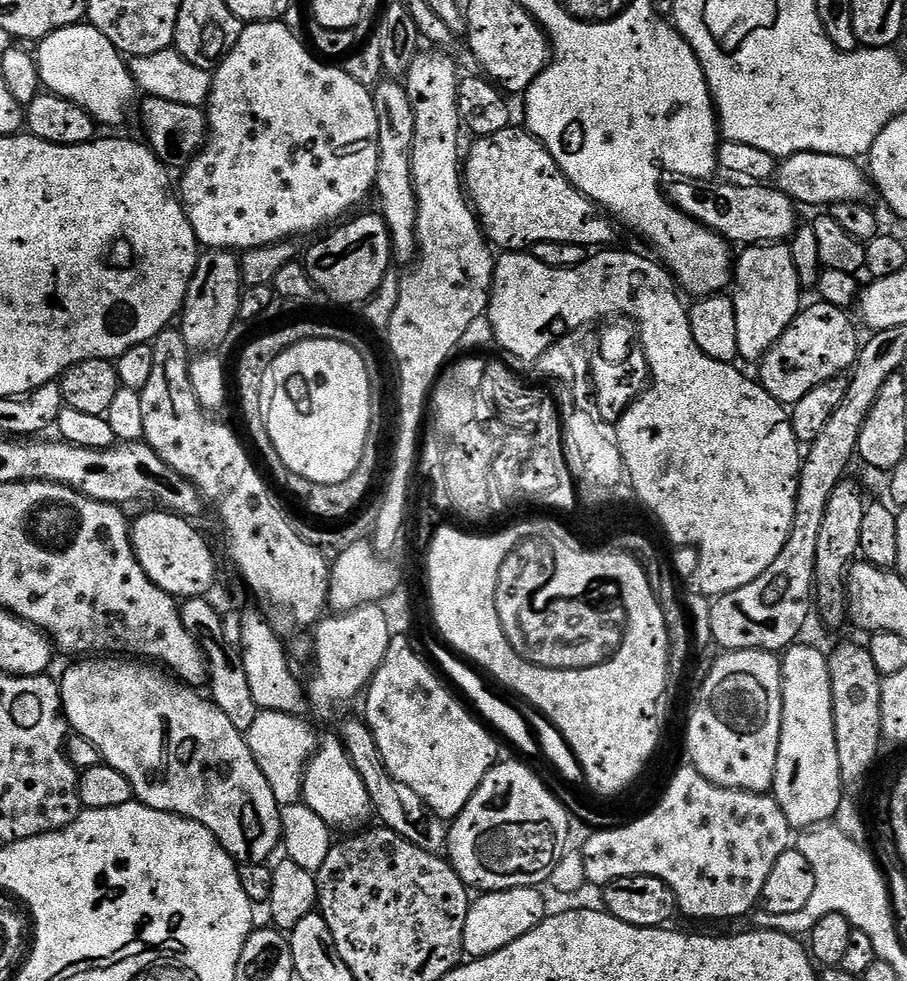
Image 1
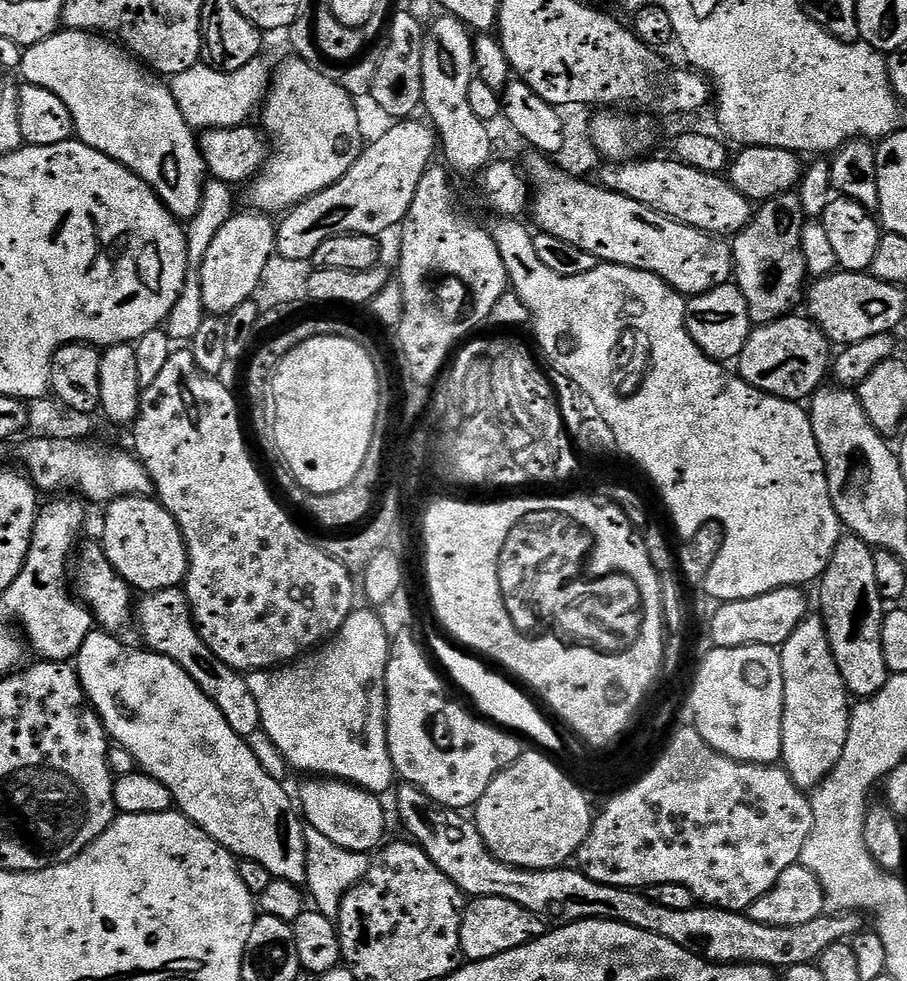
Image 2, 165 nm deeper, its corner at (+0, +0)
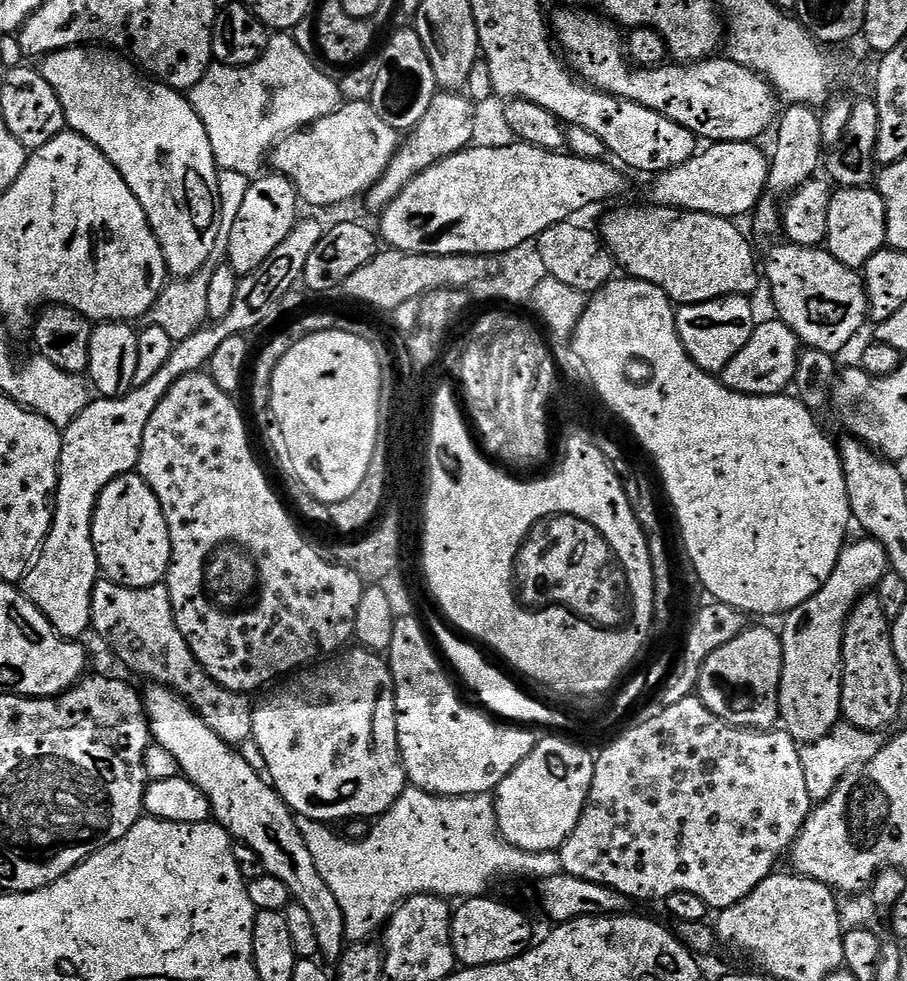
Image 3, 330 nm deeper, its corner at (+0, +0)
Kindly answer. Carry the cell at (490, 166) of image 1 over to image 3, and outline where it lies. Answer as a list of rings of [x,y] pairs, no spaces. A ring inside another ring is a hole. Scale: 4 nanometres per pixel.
[[[647,206],[648,208],[624,208],[621,210],[621,212],[612,212],[609,214],[608,217],[605,218],[604,221],[601,222],[600,228],[598,227],[598,235],[601,240],[603,240],[604,245],[607,246],[607,248],[610,249],[612,252],[613,258],[616,259],[617,265],[621,269],[624,268],[629,277],[633,280],[641,280],[642,282],[650,282],[654,286],[658,286],[658,290],[662,290],[665,292],[665,294],[668,295],[668,299],[675,302],[677,305],[683,306],[685,304],[701,304],[702,302],[710,302],[711,300],[717,300],[718,298],[722,298],[723,296],[748,296],[749,294],[752,294],[752,291],[756,288],[756,283],[761,283],[762,280],[762,272],[761,269],[758,267],[758,260],[756,264],[756,256],[754,253],[752,253],[752,244],[750,241],[747,240],[746,237],[743,236],[742,233],[739,232],[738,229],[735,227],[737,226],[733,221],[727,220],[726,218],[722,218],[721,216],[715,216],[714,214],[702,214],[701,212],[686,212],[682,208],[662,208],[659,206]]]

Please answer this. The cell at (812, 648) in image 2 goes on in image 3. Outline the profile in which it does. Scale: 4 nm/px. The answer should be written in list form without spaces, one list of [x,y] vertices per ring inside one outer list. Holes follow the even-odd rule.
[[[871,538],[853,539],[845,543],[842,554],[826,582],[802,606],[787,613],[783,617],[784,632],[779,633],[784,647],[784,669],[780,679],[780,718],[783,731],[790,733],[797,744],[803,746],[818,742],[818,738],[826,738],[835,724],[841,723],[842,713],[842,638],[846,630],[846,622],[852,613],[857,600],[869,590],[880,585],[880,580],[890,570],[886,550],[878,541]]]

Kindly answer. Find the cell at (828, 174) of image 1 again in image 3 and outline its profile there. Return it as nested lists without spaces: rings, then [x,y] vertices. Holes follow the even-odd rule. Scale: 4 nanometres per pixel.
[[[722,142],[709,143],[705,150],[697,151],[690,162],[674,166],[659,173],[652,184],[653,205],[662,208],[682,208],[686,212],[714,214],[730,221],[736,216],[747,217],[755,213],[756,204],[764,196],[768,186],[769,157],[759,143]]]

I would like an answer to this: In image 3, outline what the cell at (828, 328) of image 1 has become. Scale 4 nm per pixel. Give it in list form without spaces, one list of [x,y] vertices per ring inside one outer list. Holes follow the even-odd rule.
[[[779,318],[771,319],[765,324],[764,321],[757,323],[754,334],[750,334],[750,342],[746,342],[746,346],[730,358],[723,370],[724,385],[735,392],[744,392],[747,396],[779,396],[793,387],[802,345],[790,326],[783,324]]]

